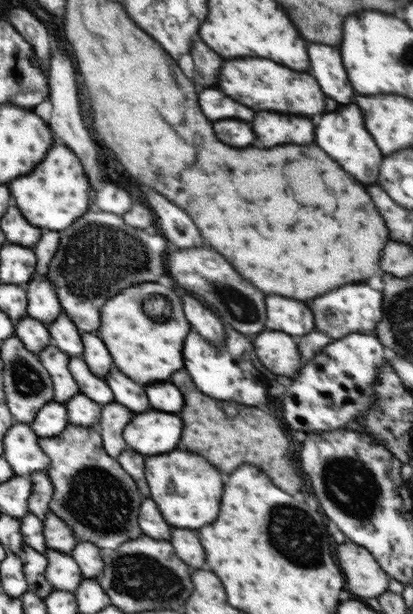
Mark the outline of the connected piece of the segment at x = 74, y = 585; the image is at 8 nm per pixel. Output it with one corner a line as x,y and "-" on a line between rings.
50,548
47,552
50,565
47,571
49,580
59,590
75,592
83,583
82,570
72,554

